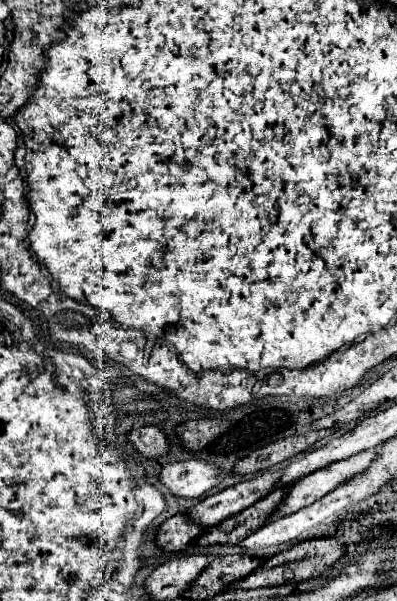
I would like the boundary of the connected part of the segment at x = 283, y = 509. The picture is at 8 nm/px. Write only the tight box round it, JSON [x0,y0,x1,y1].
[273,447,381,517]

